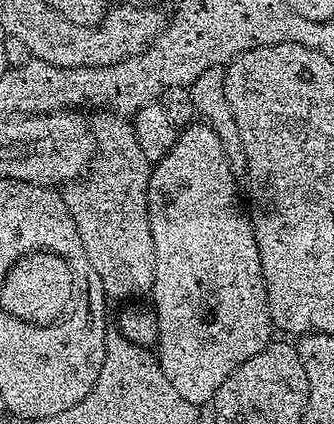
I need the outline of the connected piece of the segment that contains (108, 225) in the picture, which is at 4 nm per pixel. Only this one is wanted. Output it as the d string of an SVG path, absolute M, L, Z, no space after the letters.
M101 111L97 118L92 118L91 128L95 142L95 156L87 176L64 190L65 206L71 211L71 219L75 219L75 227L79 231L79 239L83 239L85 259L89 266L99 275L99 283L103 283L104 296L114 297L117 303L133 303L145 299L153 292L155 283L155 243L151 235L149 222L149 175L151 162L143 155L143 147L139 147L139 139L135 139L132 120L112 111Z

